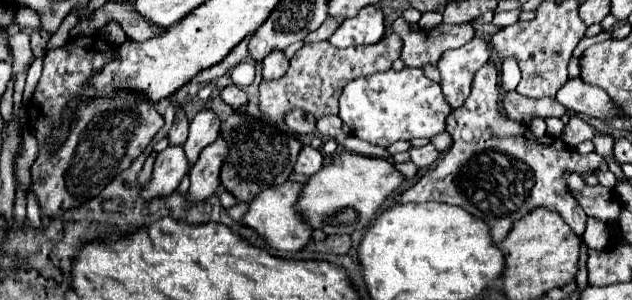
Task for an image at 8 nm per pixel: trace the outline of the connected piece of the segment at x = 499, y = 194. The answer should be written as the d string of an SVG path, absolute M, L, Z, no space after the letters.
M488 62L476 72L472 92L466 102L452 110L446 120L446 132L454 140L450 150L446 150L412 188L398 194L394 202L444 202L460 206L490 226L490 236L494 242L504 240L516 220L526 216L530 210L544 206L558 212L574 234L582 236L586 218L576 202L568 198L568 186L562 174L564 170L586 174L598 168L604 158L596 152L572 152L560 138L552 138L548 134L542 136L542 140L536 140L528 126L520 126L518 122L502 116L498 110L498 100L498 68L494 62Z

